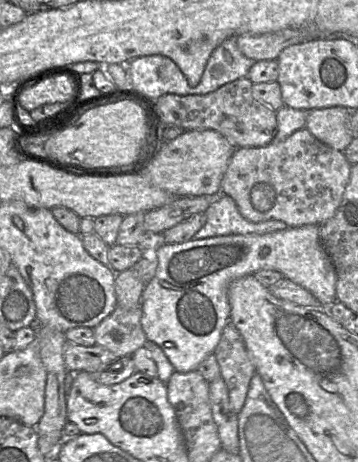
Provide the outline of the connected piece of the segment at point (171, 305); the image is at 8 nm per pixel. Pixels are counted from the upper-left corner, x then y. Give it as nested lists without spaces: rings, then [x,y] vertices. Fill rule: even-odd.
[[[319,225],[288,227],[264,235],[228,235],[192,239],[183,243],[165,243],[155,251],[158,261],[153,279],[144,287],[141,297],[141,326],[148,341],[157,344],[165,353],[175,371],[196,371],[200,363],[214,353],[222,331],[230,321],[229,285],[246,275],[260,270],[276,270],[308,290],[324,307],[336,301],[337,272],[319,238]]]

